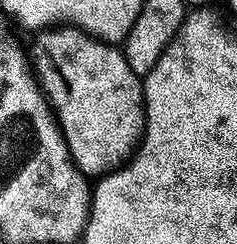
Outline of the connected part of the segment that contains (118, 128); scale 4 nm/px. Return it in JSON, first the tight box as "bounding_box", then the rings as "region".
{"bounding_box":[29,26,143,178],"region":[[[51,26],[40,31],[29,48],[29,64],[34,79],[49,105],[76,168],[88,178],[99,178],[113,172],[134,153],[141,139],[143,85],[141,78],[129,70],[129,62],[116,45],[90,36],[82,28]]]}

